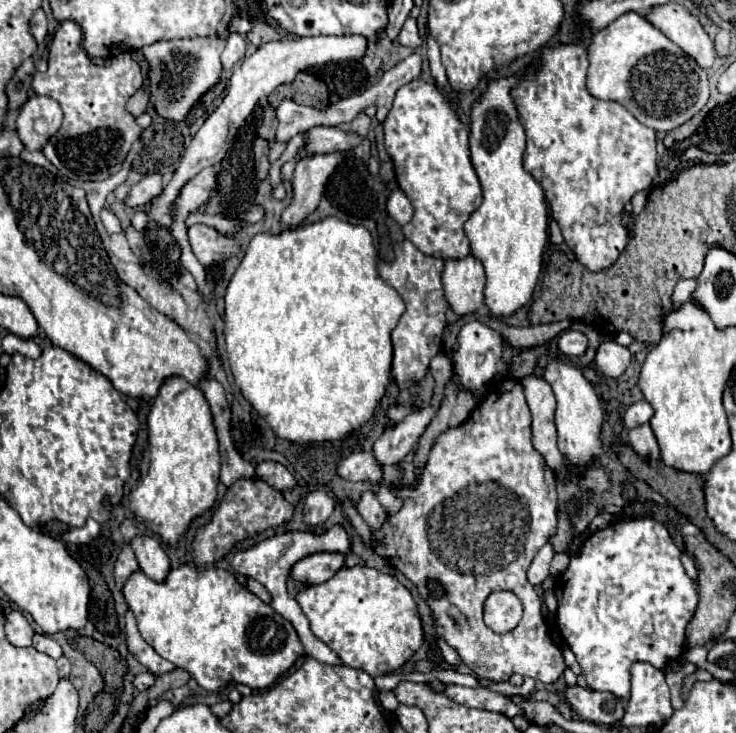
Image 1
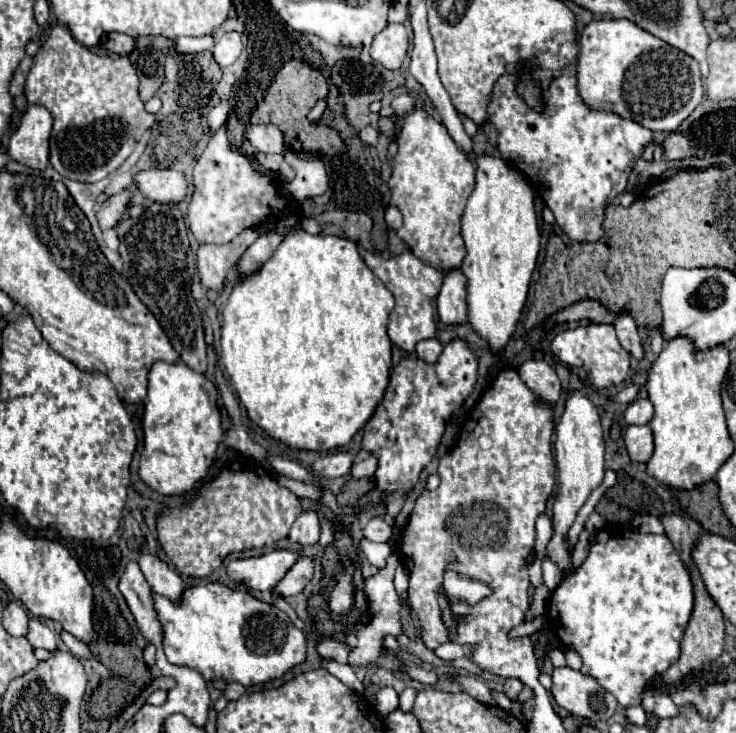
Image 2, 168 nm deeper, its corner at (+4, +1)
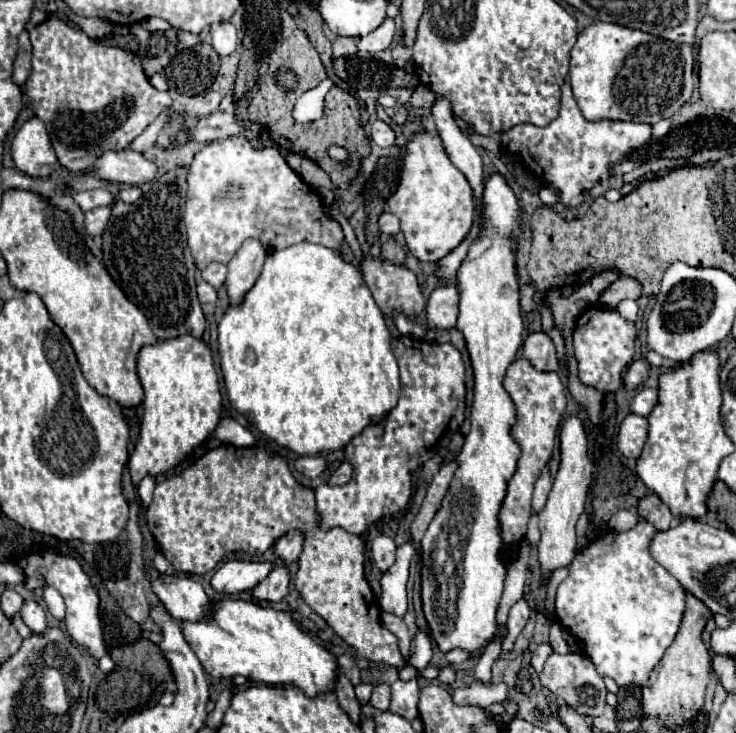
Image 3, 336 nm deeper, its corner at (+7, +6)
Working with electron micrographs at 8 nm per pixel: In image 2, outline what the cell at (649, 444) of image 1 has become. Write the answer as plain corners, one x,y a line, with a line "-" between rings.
629,425
625,431
625,447
629,457
637,463
647,463
653,455
653,435
649,425

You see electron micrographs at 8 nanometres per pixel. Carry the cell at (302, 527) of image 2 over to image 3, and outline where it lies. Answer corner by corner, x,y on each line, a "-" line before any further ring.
298,530
288,532
286,536
282,536
276,544
274,544
274,556
278,556
280,560
284,560
286,564
292,564
298,560
302,552
302,534

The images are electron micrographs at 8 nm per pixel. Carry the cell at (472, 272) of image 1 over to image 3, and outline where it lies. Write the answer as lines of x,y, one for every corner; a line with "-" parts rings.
454,284
438,286
426,304
426,320
430,328
448,330
456,326
458,318
458,290

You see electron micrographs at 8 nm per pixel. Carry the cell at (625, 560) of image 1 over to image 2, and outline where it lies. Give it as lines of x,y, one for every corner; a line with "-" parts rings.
619,527
619,529
601,529
591,547
589,553
585,557
585,561
571,571
567,577
563,577
563,581
557,585
557,589
551,593
551,601
549,601
549,619
553,623
553,627
557,627
557,635
559,639
573,651
579,653
583,667
581,673
585,675
593,675
593,679
597,679
597,683
601,683
601,687
605,687
609,693
615,695
615,699
623,705
623,707
631,707
631,705
639,705
641,703
641,691
643,687
657,675
665,673
677,659
679,659
679,643
683,637
683,631
687,627
687,621
691,617
693,611
693,585
691,585
691,577
681,561
681,557
677,555
675,547
671,545
671,541
665,535
651,535
651,533
641,533
641,531
633,531
629,527

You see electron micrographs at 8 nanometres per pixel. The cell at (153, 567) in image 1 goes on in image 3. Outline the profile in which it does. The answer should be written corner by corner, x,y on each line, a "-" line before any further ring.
160,576
152,582
154,594
178,622
210,622
212,602
202,584
186,576

